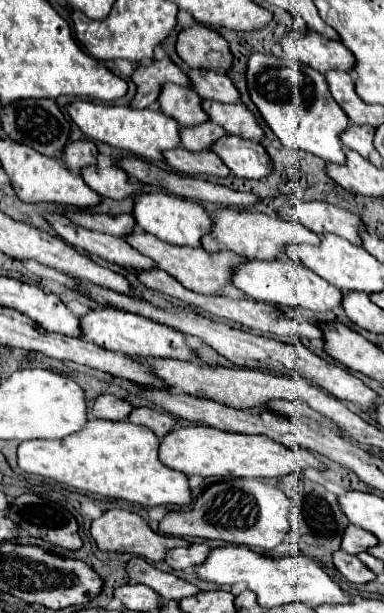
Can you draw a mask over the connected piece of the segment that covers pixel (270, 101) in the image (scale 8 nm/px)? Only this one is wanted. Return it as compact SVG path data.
M253 53L247 61L247 87L263 119L285 147L299 147L321 157L323 161L337 165L343 165L347 161L341 133L347 131L349 119L333 99L329 85L321 73L305 67L303 63L279 65L279 57L275 55Z

